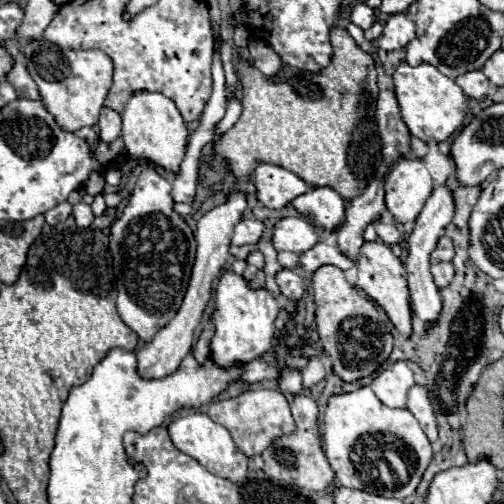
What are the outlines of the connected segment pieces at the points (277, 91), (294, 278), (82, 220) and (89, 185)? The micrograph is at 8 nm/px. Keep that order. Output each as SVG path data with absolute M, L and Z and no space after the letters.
M334 26L330 30L330 42L334 48L332 62L320 72L298 70L284 64L278 74L264 76L244 56L238 58L236 72L242 82L244 110L240 120L212 144L212 152L230 164L230 170L236 178L250 176L258 164L266 162L298 174L310 186L330 186L348 200L360 196L362 190L374 180L376 168L382 162L382 144L374 118L378 96L376 66L374 60L354 42L346 28Z
M282 268L276 274L276 284L280 286L280 292L284 296L288 296L288 300L292 300L292 302L298 302L304 296L304 282L302 282L302 278L290 268Z
M84 202L76 204L72 214L74 214L74 218L76 218L76 226L78 226L78 228L88 228L88 226L92 224L92 220L94 220L94 214L92 214L90 206L84 204Z
M96 170L96 172L92 172L92 176L86 180L84 190L86 190L88 194L96 196L96 194L100 194L100 192L102 192L104 184L106 184L106 182L104 182L104 172L102 172L102 170Z

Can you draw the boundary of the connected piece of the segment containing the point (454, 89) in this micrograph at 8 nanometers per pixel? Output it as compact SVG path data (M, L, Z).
M402 62L392 78L402 120L406 122L412 136L422 138L427 143L431 141L438 143L462 128L466 114L466 96L460 90L460 86L452 78L444 76L436 66L432 64L410 66L408 62Z

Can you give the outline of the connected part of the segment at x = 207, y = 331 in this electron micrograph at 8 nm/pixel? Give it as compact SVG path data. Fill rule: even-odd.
M212 320L206 322L202 334L200 334L198 340L196 340L194 354L196 354L196 360L198 360L198 362L204 362L206 356L208 356L208 340L212 340Z

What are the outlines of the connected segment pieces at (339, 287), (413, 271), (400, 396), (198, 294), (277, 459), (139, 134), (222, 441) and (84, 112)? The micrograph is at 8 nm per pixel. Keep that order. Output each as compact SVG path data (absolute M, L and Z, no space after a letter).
M326 264L326 266L320 266L314 276L312 276L312 288L314 288L314 302L316 302L316 326L318 326L318 334L320 334L320 340L322 340L322 346L324 350L330 354L330 358L334 360L334 370L338 372L338 376L346 382L352 382L352 380L358 380L366 374L370 374L376 364L372 364L374 360L366 360L362 364L358 364L358 368L348 368L342 364L342 352L340 352L340 342L338 342L338 332L340 332L340 324L342 320L346 318L354 318L354 316L364 316L372 322L378 322L380 316L374 308L374 304L370 300L366 300L358 288L354 288L352 284L346 282L344 278L344 272L332 264Z
M442 184L428 198L424 210L416 218L416 226L414 226L412 234L410 234L410 238L406 240L406 244L408 244L408 258L406 258L404 266L408 270L408 288L410 288L414 312L422 318L422 322L426 326L430 326L438 318L438 314L442 310L442 296L440 296L440 292L438 292L438 288L436 288L436 284L432 280L432 274L430 274L430 254L436 248L438 238L444 234L444 228L450 224L452 216L454 216L454 198L452 198L450 190Z
M404 360L380 370L370 382L372 392L390 408L406 406L406 394L410 386L414 386L414 374Z
M232 192L226 198L224 204L212 208L210 212L206 212L198 220L198 230L196 230L198 252L196 252L196 260L194 260L194 268L192 268L192 276L190 276L190 284L188 284L186 296L184 296L182 306L178 308L176 316L164 328L160 328L160 332L150 342L146 342L136 352L140 376L144 376L144 378L164 378L164 376L170 376L170 374L174 374L178 370L182 358L190 352L196 328L202 322L204 310L206 310L206 306L210 302L210 296L212 296L212 284L222 274L224 264L230 258L230 238L232 238L234 226L242 220L242 214L244 214L246 206L248 206L246 192Z
M296 396L290 402L292 408L292 416L296 420L296 432L290 436L282 436L278 438L270 448L264 450L262 458L264 458L264 472L280 484L290 484L290 486L298 486L304 490L312 490L312 492L322 492L330 486L334 472L326 460L326 454L322 450L322 438L320 438L320 430L318 430L318 406L310 396Z
M136 92L122 112L122 138L130 160L146 160L164 168L170 174L178 174L188 146L188 126L176 108L176 104L158 92Z
M190 412L190 414L184 414L184 416L178 416L174 422L170 422L168 426L168 434L170 434L170 440L172 444L192 456L194 460L198 460L208 472L212 472L214 476L220 476L220 478L226 478L226 480L232 480L232 482L244 482L246 480L246 472L248 472L248 458L238 450L238 446L234 444L230 432L212 422L206 414L202 412Z
M32 40L24 48L28 72L38 84L46 110L56 118L60 128L76 132L84 126L98 124L100 110L112 86L112 60L102 50L62 50L52 42Z

